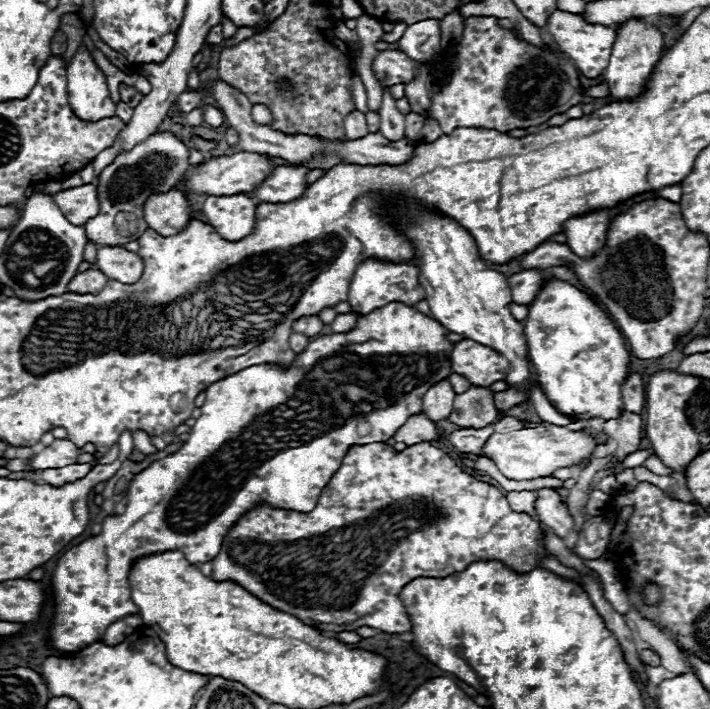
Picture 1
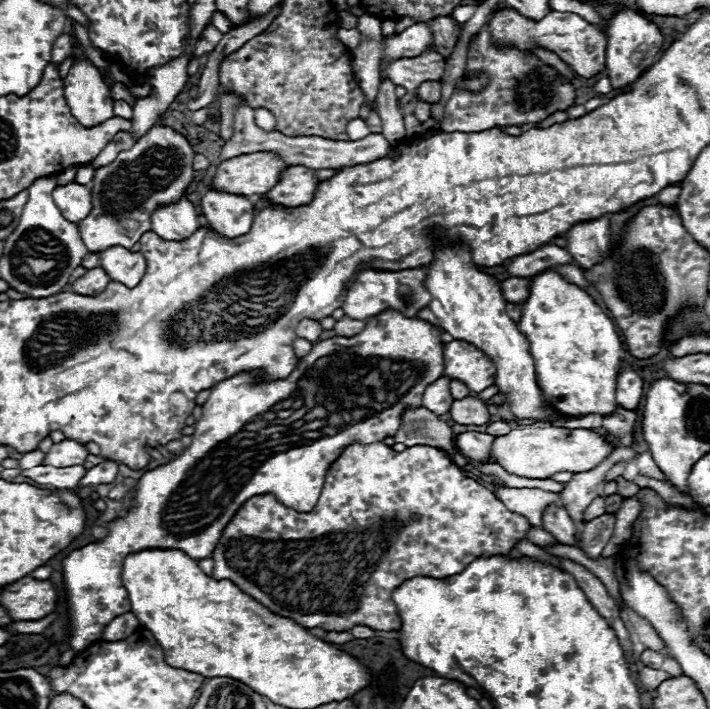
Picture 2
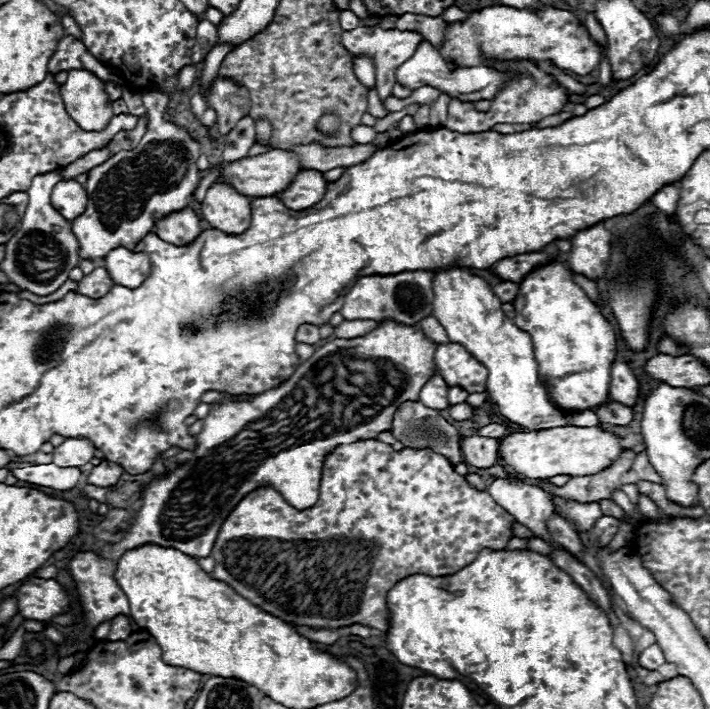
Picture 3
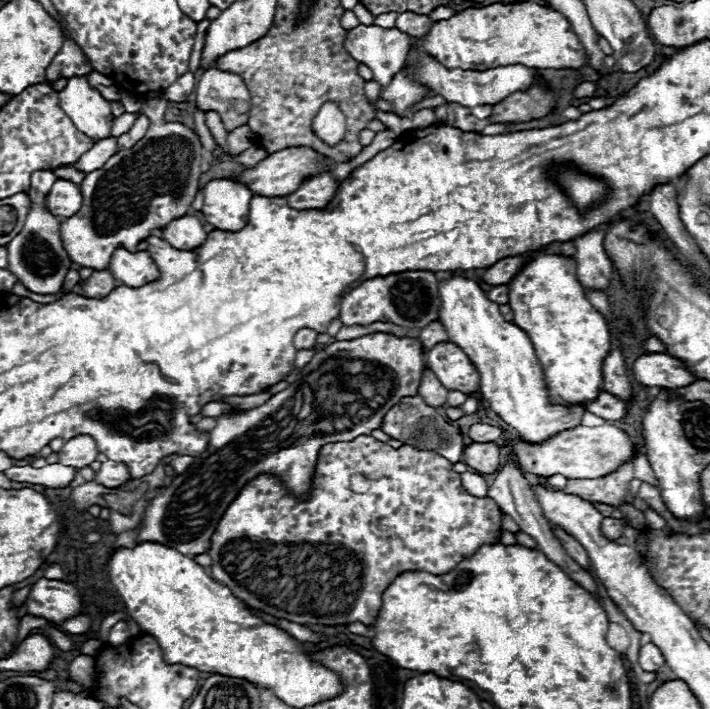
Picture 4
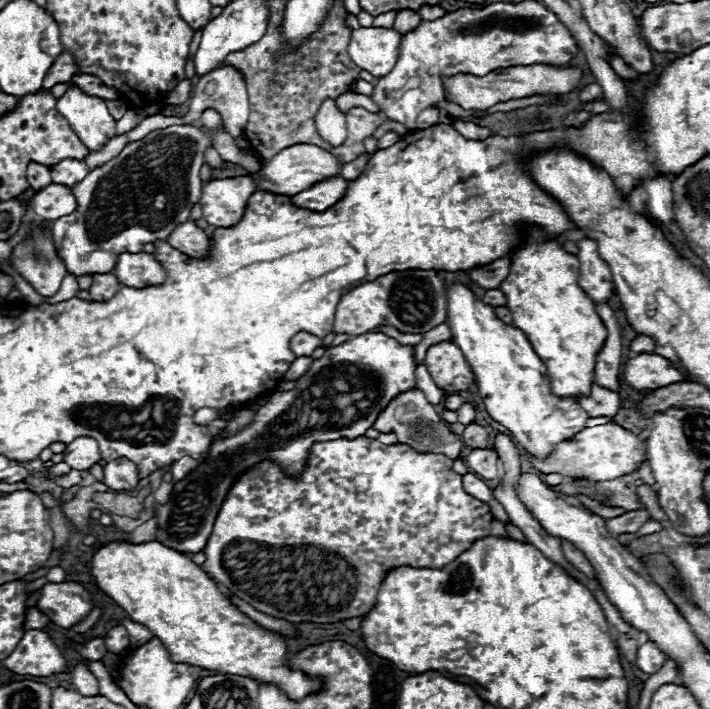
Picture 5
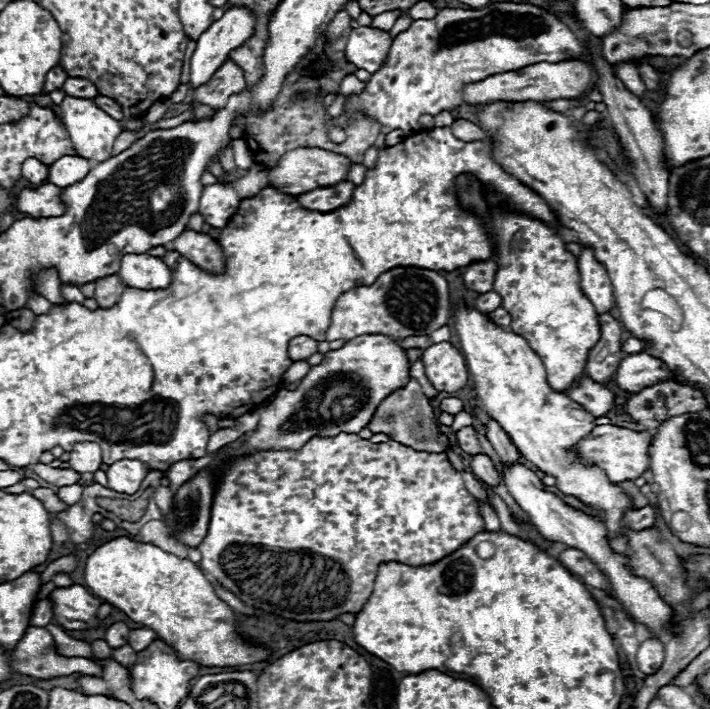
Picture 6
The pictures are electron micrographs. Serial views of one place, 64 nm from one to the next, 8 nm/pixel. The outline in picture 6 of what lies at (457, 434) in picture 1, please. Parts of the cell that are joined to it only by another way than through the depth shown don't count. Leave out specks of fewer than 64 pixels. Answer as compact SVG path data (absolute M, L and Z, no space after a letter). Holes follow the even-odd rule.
M486 454L472 456L470 458L470 470L484 484L488 484L488 486L496 486L498 484L498 472L496 472L494 462L492 462L490 456L486 456Z

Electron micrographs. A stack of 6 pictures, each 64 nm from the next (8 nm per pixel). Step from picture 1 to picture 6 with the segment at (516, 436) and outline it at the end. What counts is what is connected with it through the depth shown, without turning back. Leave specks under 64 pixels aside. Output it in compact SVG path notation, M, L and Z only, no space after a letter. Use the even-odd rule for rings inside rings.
M604 424L604 426L596 426L582 442L578 442L576 452L588 466L590 464L598 466L608 476L610 482L622 482L622 480L636 480L644 470L648 470L650 442L652 442L652 436L646 432L634 432L628 428Z

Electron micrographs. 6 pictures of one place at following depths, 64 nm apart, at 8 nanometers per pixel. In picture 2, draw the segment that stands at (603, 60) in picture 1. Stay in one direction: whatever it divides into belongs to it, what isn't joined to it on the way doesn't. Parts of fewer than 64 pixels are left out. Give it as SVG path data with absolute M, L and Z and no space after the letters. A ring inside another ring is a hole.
M506 8L502 12L496 12L490 18L490 32L500 46L512 44L512 46L518 46L524 50L532 50L532 44L544 46L544 48L556 52L564 62L568 62L576 70L576 74L580 74L584 78L594 78L596 74L600 74L606 68L606 46L608 46L606 32L592 26L574 13L552 10L548 16L534 22L534 20L524 18L516 10Z

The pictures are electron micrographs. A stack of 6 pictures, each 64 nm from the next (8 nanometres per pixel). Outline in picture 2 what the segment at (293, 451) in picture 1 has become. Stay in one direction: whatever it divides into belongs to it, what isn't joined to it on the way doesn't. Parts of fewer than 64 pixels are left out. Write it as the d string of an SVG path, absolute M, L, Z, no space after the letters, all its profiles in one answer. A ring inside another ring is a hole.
M384 310L382 314L378 316L372 316L366 320L366 326L360 334L356 336L350 336L350 338L340 338L340 336L334 336L334 338L326 338L326 340L320 340L312 346L310 354L302 356L298 366L292 370L292 374L284 380L264 380L264 382L256 382L258 380L258 372L242 372L238 376L232 376L228 380L222 380L218 382L216 386L210 388L210 396L206 400L206 404L202 406L202 416L198 418L198 422L194 424L194 434L192 434L192 442L190 446L176 458L176 460L170 460L150 472L146 472L136 488L134 488L134 502L136 506L132 506L128 510L128 516L124 518L116 518L108 524L108 534L106 538L94 542L94 544L88 544L84 548L78 548L74 552L70 552L64 560L62 560L62 580L64 580L64 592L66 592L66 612L68 612L68 644L72 650L76 652L82 652L86 650L88 644L96 642L102 638L102 632L104 628L120 614L126 614L132 610L130 606L130 600L128 600L128 592L124 588L124 582L122 582L122 566L124 566L124 558L128 554L134 554L134 552L140 552L140 550L150 550L150 548L162 548L162 550L182 550L184 554L188 554L192 560L204 560L204 558L210 558L220 536L222 536L222 530L226 528L226 524L232 520L232 516L242 508L242 504L246 500L250 500L252 496L256 494L272 494L280 504L288 506L288 508L294 508L298 512L310 512L318 498L320 498L320 492L322 492L322 486L324 486L324 480L326 480L326 474L328 474L328 468L334 464L334 460L340 456L340 452L354 444L354 442L382 442L384 438L388 436L394 436L398 426L400 426L400 420L402 420L402 412L412 406L412 408L418 408L422 404L422 394L426 390L428 384L436 382L438 378L444 376L444 342L440 338L440 330L434 328L430 322L426 320L420 320L420 318L406 318L402 312L398 310Z

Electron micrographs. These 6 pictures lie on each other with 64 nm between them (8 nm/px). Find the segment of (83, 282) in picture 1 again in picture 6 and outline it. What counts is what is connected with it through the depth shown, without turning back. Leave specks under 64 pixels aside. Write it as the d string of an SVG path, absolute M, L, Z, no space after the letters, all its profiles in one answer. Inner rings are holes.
M116 274L106 276L106 278L98 278L96 280L96 292L94 292L94 300L102 306L102 308L110 308L118 302L120 294L124 290L124 284L120 282L120 278Z

